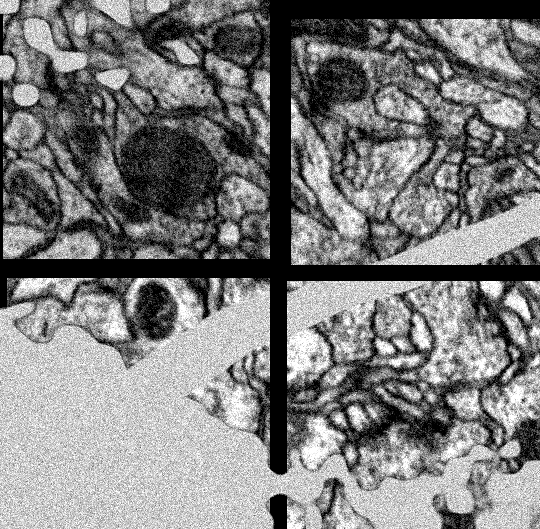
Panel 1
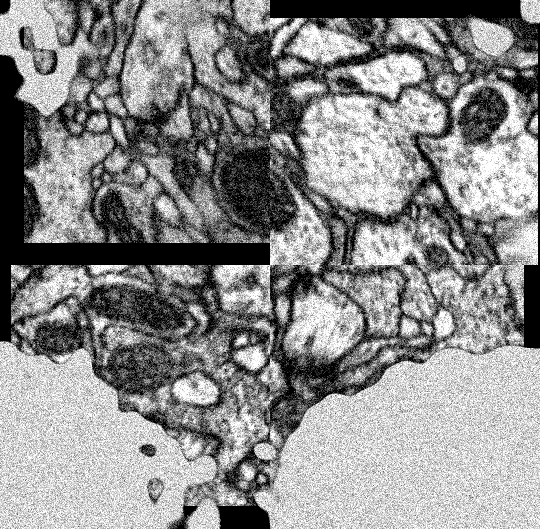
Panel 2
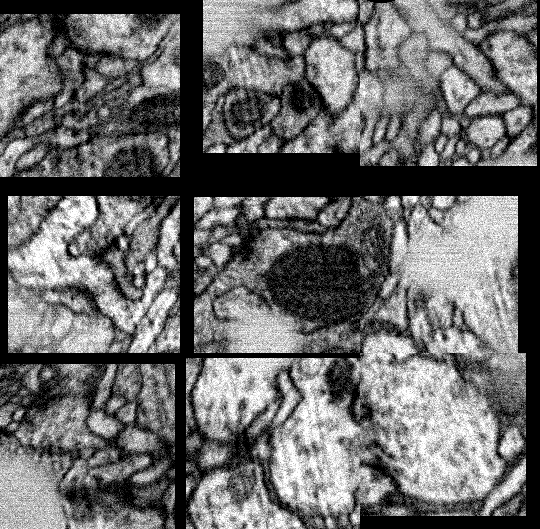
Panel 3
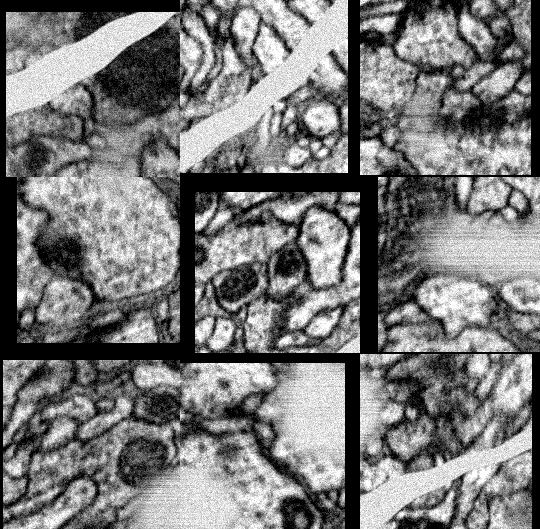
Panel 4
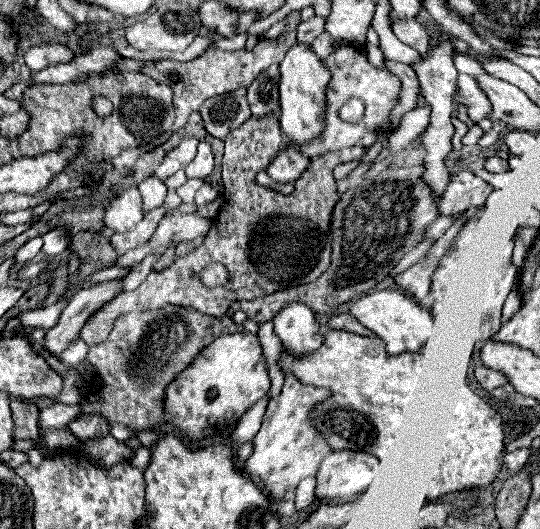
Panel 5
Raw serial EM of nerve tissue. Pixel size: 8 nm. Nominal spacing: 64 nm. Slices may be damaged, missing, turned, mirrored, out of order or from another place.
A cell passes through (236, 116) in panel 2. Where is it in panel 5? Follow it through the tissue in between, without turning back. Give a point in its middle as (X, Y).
(286, 167)

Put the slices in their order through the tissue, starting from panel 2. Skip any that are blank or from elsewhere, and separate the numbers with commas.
2, 1, 3, 4, 5

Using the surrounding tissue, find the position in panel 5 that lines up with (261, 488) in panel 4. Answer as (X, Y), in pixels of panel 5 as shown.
(225, 506)

